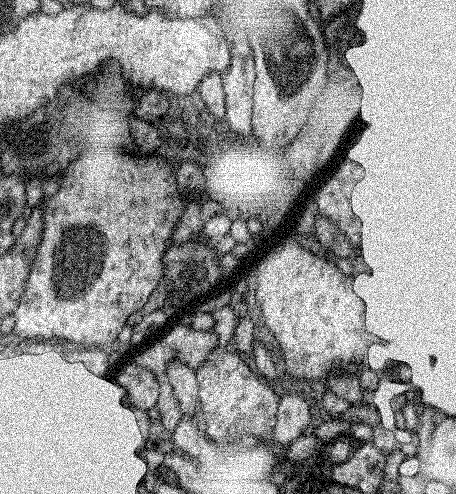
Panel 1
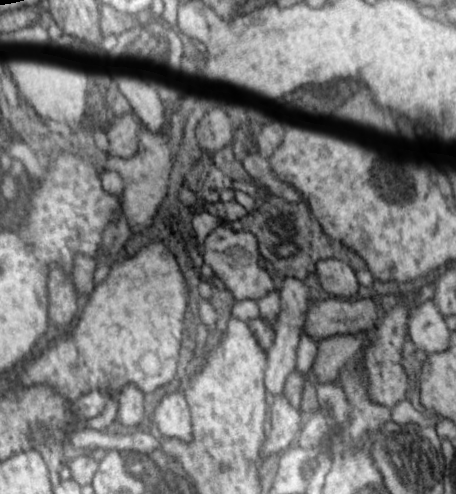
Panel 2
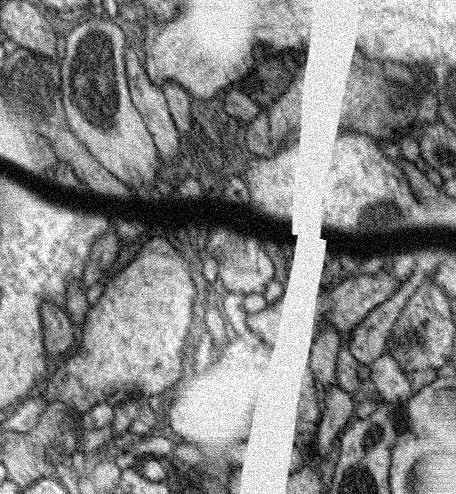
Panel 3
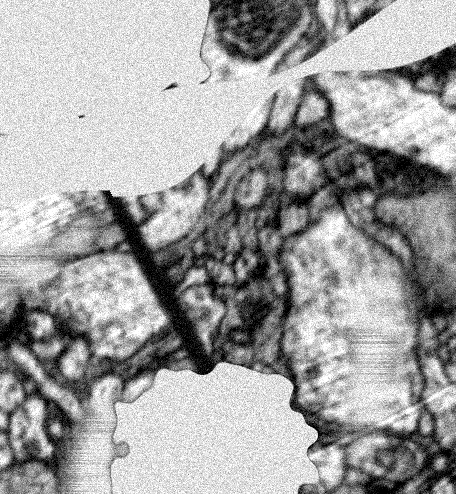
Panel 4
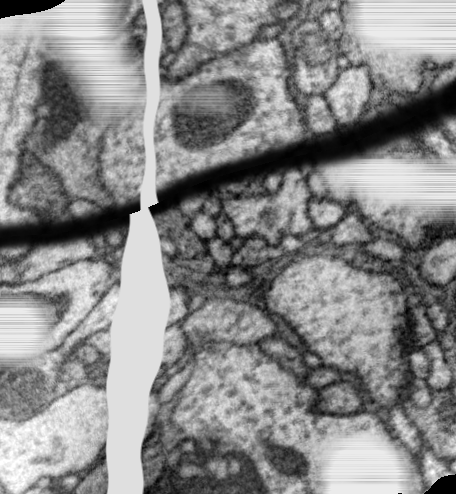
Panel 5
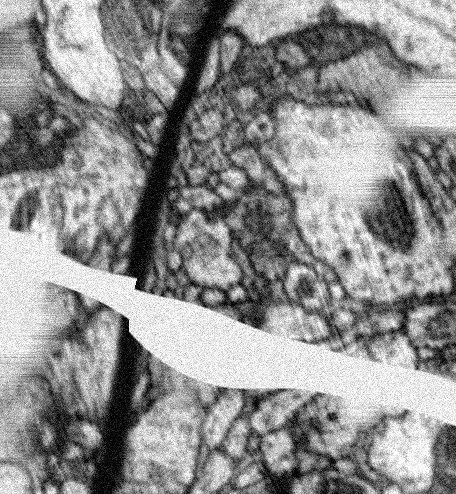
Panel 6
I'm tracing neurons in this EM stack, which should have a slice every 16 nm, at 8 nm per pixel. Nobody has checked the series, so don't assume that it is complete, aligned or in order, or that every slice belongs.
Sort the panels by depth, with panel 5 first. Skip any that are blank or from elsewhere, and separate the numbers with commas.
5, 1, 3, 6, 4, 2

